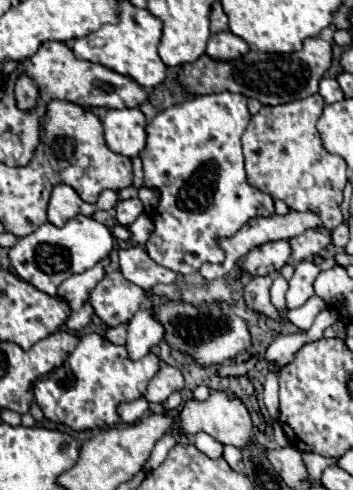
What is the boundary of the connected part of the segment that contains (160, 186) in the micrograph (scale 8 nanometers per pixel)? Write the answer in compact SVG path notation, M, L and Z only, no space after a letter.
M221 92L187 100L183 104L161 110L151 124L147 124L147 146L141 154L143 162L143 186L155 188L161 194L157 214L153 214L155 230L145 244L149 256L179 274L193 274L203 262L221 264L225 260L223 250L217 246L217 238L233 236L249 218L273 216L273 198L251 188L247 184L241 152L241 134L249 124L247 98L243 94Z

